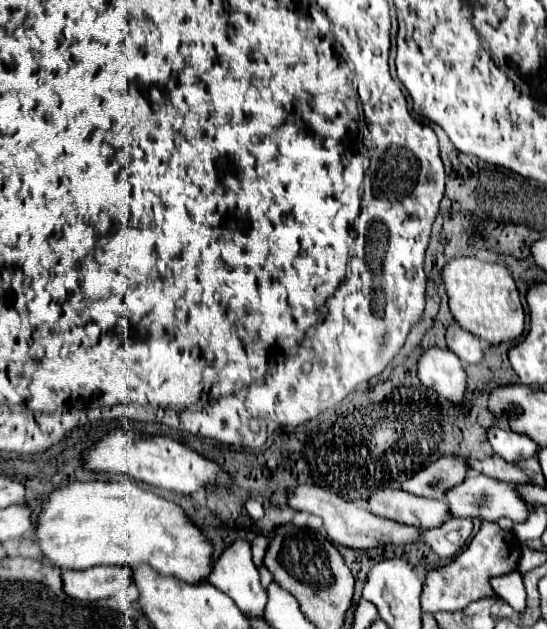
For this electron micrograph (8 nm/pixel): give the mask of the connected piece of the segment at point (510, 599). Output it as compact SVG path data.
M509 572L505 576L497 576L489 580L493 586L493 592L503 598L509 606L513 606L517 612L525 610L525 586L519 572Z

